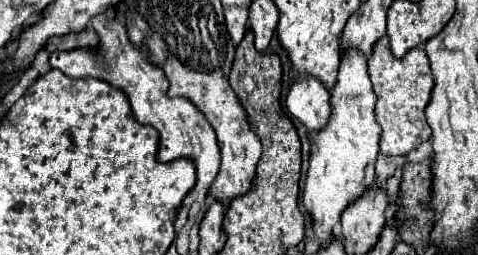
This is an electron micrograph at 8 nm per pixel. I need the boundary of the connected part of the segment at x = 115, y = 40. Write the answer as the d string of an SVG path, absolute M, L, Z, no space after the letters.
M92 18L92 28L100 36L100 50L72 50L72 52L52 52L50 54L50 66L64 72L68 78L102 78L114 88L122 90L128 96L132 116L140 124L148 124L158 130L160 142L158 142L158 154L156 160L170 162L176 158L190 158L196 166L196 184L192 192L182 200L178 218L174 222L174 230L178 235L188 220L188 210L194 202L204 204L208 188L212 186L218 166L220 166L220 148L216 142L216 134L204 114L190 104L186 98L168 98L168 80L160 68L150 64L146 60L146 52L138 50L134 44L130 44L126 34L126 22L124 18Z

